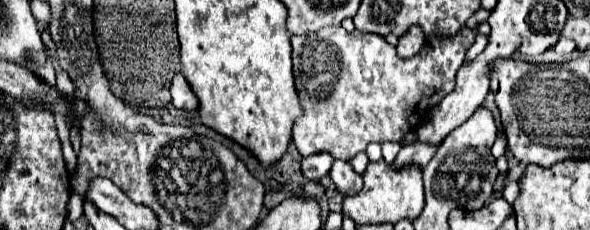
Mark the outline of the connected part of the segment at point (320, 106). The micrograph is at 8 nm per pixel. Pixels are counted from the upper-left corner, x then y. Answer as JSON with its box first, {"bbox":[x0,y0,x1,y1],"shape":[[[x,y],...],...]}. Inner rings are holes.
{"bbox":[291,26,475,160],"shape":[[[341,26],[321,28],[305,36],[291,36],[293,44],[293,76],[295,88],[305,110],[303,118],[293,128],[295,146],[301,156],[327,152],[335,160],[351,160],[367,144],[401,142],[401,138],[423,122],[433,106],[437,106],[453,88],[455,74],[465,60],[467,48],[475,42],[471,28],[461,28],[455,36],[429,36],[423,50],[411,58],[397,56],[395,48],[379,34],[365,34],[359,30],[347,32]]]}

